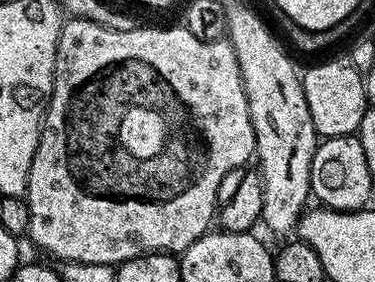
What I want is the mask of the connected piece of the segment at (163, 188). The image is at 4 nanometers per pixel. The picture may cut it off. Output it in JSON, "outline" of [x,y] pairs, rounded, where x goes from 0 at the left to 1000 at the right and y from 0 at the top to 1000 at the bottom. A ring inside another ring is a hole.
{"outline":[[[184,60],[163,89],[149,174],[149,266],[139,273],[139,340],[128,355],[128,383],[117,394],[117,440],[107,450],[101,525],[91,539],[91,567],[75,613],[75,670],[69,713],[80,752],[80,794],[72,840],[88,844],[112,883],[149,915],[171,915],[173,933],[216,929],[253,943],[296,943],[365,915],[381,901],[456,901],[477,908],[491,897],[517,851],[557,826],[563,794],[581,759],[576,684],[581,652],[592,652],[592,624],[603,610],[624,610],[659,592],[675,571],[683,539],[677,440],[667,426],[667,383],[656,355],[656,326],[645,298],[645,255],[635,241],[635,213],[624,199],[619,152],[605,142],[557,142],[531,135],[493,106],[488,89],[448,92],[424,106],[416,92],[365,99],[352,110],[299,110],[272,85],[235,67]],[[501,433],[501,518],[512,535],[501,560],[416,560],[437,532],[456,461],[480,461]],[[213,518],[245,546],[301,546],[309,560],[213,560]]]}

